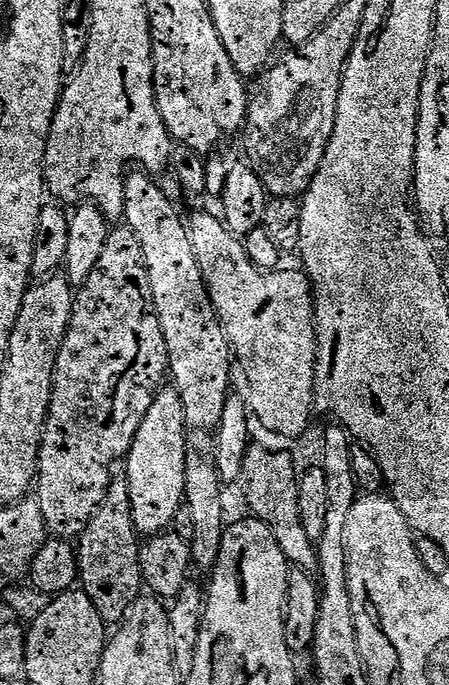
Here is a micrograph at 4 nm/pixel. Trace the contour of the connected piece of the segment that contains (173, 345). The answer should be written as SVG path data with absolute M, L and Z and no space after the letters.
M144 170L129 171L124 186L124 211L127 227L134 230L138 242L142 246L144 266L148 269L150 286L152 287L152 302L164 331L164 341L168 347L167 363L172 363L174 386L182 398L184 407L184 423L189 429L210 428L216 430L222 422L223 406L226 405L230 393L228 383L231 382L232 364L234 365L234 349L228 334L216 314L216 307L204 284L204 275L200 269L198 258L192 249L192 238L186 220L176 213L172 200L155 184L153 177Z

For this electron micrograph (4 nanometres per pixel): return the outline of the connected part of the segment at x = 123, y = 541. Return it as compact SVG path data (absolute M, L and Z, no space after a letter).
M113 479L104 499L104 505L83 525L82 531L84 533L80 536L80 544L78 543L79 583L90 598L90 602L94 602L98 614L105 622L112 620L119 622L128 613L128 607L142 595L140 572L142 544L132 521L127 479Z

